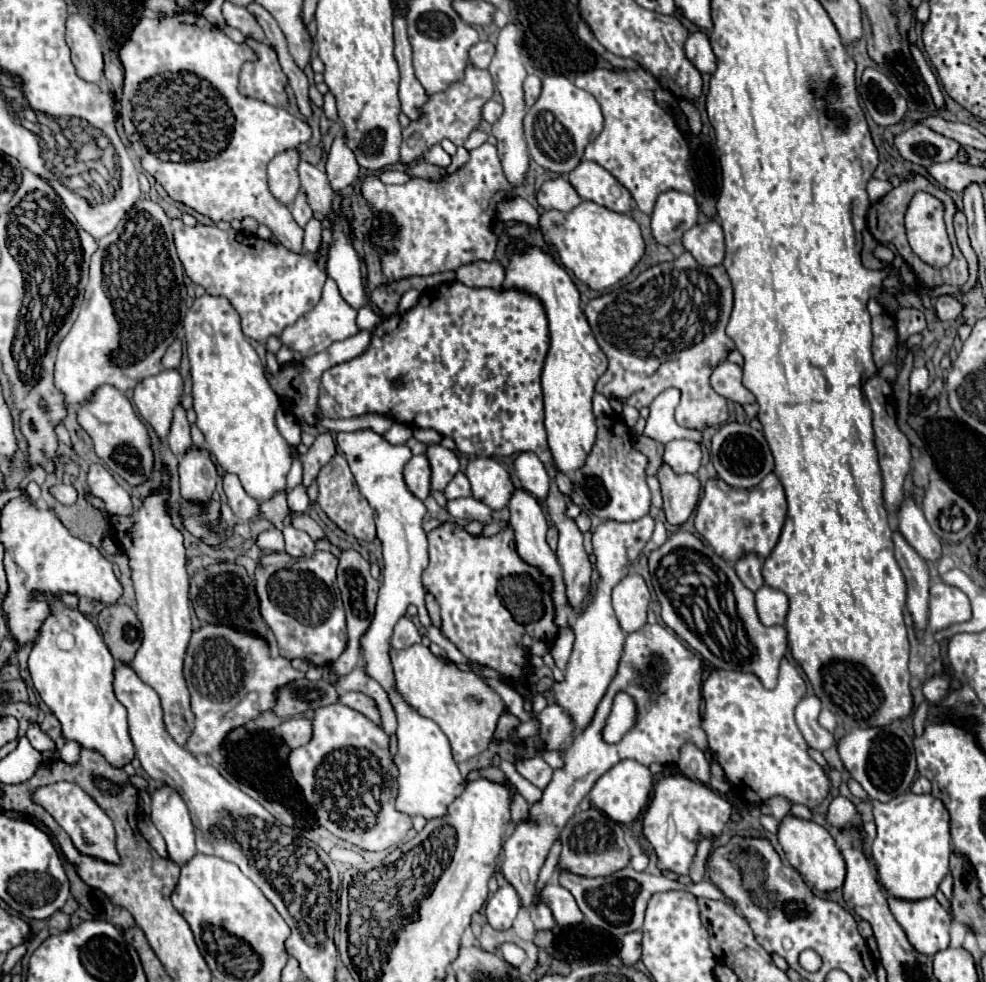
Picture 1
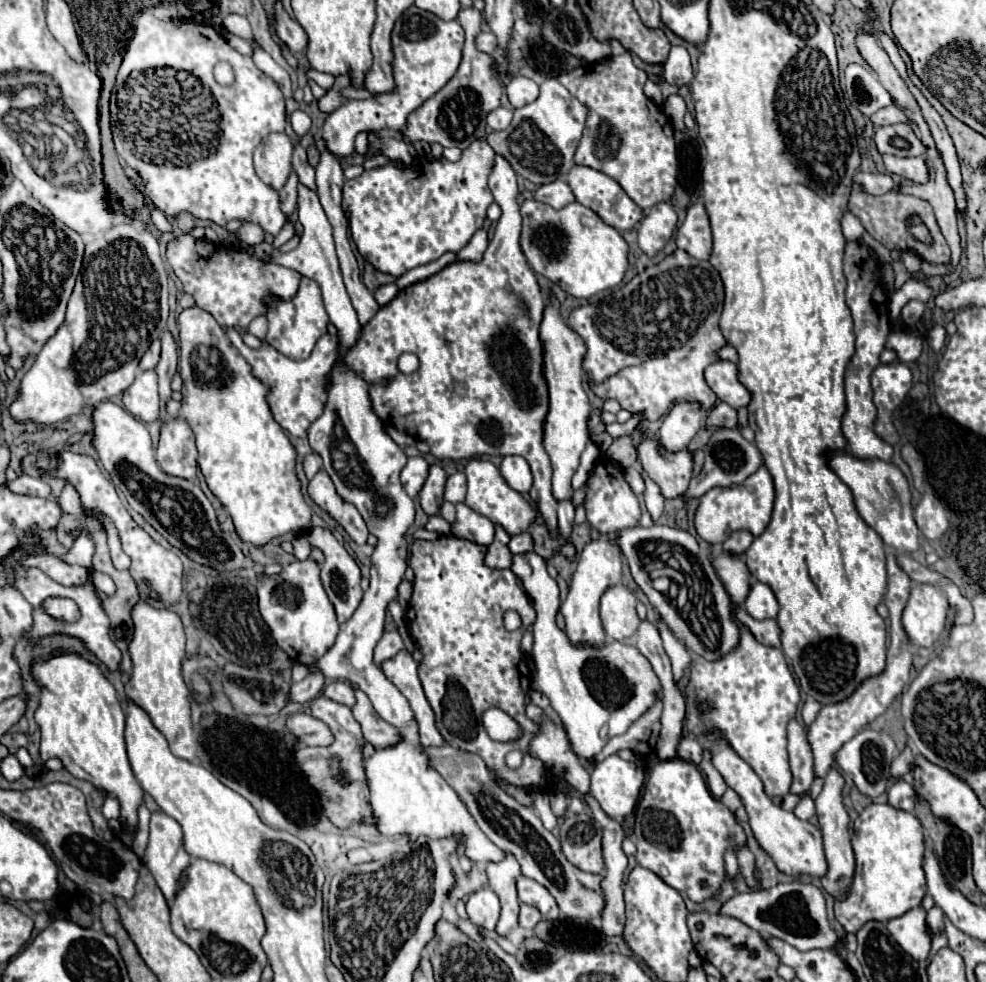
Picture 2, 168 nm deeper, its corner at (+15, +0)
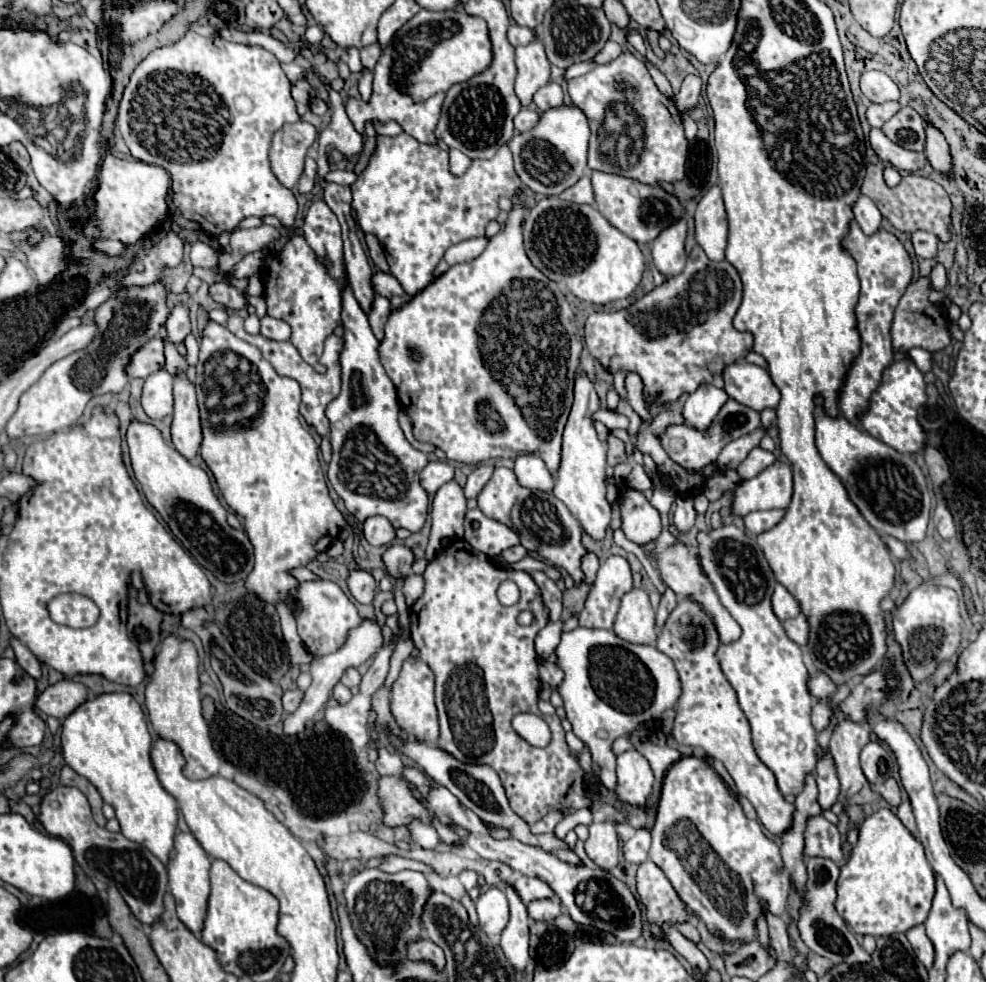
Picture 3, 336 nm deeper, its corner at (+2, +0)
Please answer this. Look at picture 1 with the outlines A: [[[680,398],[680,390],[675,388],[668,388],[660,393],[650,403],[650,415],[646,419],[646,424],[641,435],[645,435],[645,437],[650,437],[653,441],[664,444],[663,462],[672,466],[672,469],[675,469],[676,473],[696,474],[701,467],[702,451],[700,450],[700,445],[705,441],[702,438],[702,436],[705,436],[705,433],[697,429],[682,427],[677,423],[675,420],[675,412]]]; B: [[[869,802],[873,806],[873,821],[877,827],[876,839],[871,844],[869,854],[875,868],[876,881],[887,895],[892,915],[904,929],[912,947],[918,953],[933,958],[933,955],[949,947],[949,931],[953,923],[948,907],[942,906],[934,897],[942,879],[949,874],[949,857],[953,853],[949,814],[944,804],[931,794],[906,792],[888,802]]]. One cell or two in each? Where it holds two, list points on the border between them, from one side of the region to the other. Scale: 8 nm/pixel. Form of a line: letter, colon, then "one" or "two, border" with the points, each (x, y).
A: two, border (701, 442), (690, 437), (680, 437), (669, 440), (664, 444)
B: two, border (887, 896), (894, 896), (909, 901), (933, 896)

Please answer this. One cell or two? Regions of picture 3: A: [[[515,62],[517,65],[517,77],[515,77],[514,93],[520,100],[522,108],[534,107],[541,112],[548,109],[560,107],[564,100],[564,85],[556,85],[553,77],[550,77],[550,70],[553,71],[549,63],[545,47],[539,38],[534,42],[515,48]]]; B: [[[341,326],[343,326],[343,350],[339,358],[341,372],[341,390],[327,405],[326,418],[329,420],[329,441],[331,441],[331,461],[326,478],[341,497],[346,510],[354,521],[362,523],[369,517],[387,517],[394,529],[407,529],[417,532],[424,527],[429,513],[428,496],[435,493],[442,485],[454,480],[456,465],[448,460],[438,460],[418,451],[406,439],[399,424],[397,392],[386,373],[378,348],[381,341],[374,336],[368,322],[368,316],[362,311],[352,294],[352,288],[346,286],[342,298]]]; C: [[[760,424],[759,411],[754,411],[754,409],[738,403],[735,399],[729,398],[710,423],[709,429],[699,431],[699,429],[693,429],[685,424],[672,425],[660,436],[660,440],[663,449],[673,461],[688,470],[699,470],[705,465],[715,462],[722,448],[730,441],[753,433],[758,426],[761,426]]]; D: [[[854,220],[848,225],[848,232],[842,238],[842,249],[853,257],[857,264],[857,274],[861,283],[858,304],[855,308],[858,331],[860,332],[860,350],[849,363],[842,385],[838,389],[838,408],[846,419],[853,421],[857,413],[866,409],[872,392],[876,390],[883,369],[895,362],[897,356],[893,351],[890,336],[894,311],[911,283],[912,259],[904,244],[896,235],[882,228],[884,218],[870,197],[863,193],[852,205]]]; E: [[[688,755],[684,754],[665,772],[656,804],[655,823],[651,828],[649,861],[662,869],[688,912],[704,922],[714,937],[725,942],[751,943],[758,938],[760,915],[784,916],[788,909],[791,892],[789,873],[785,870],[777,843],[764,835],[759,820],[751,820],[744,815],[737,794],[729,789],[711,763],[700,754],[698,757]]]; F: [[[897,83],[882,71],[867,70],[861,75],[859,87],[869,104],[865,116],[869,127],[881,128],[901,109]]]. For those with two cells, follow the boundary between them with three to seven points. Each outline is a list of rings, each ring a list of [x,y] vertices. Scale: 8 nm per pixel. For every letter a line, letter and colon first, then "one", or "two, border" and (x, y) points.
A: two, border (552, 80), (549, 80), (533, 95), (533, 104)
B: two, border (430, 458), (419, 472), (420, 483), (429, 493)
C: one
D: two, border (855, 219), (855, 222), (865, 234), (872, 234), (878, 228), (881, 228)
E: one
F: two, border (898, 101), (883, 102), (869, 102)

